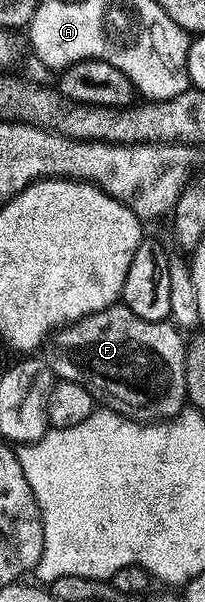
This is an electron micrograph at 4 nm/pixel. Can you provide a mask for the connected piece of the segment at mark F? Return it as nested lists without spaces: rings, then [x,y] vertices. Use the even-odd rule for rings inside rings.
[[[119,302],[112,305],[110,308],[105,308],[99,312],[88,314],[84,318],[75,320],[55,331],[52,336],[52,341],[58,347],[58,353],[54,357],[49,357],[48,363],[50,371],[54,373],[58,380],[67,380],[68,382],[77,382],[84,385],[89,392],[93,392],[99,401],[102,400],[107,409],[111,412],[119,412],[122,416],[126,416],[129,420],[140,420],[143,422],[165,422],[171,417],[177,416],[183,408],[187,407],[188,399],[186,395],[185,384],[185,352],[187,341],[184,339],[183,333],[179,331],[173,323],[166,320],[157,320],[156,322],[148,322],[144,318],[140,318],[136,314],[132,314],[132,310],[128,310],[126,305]]]

